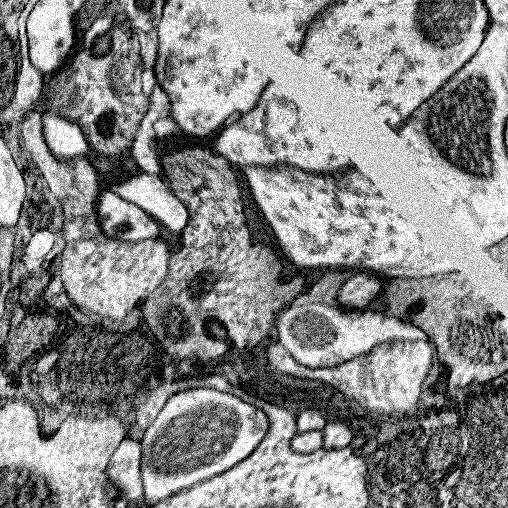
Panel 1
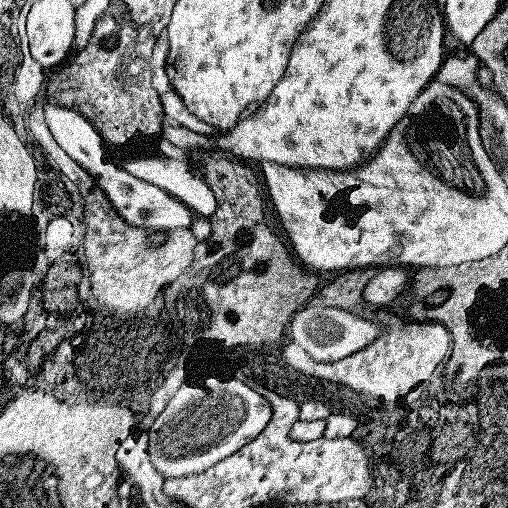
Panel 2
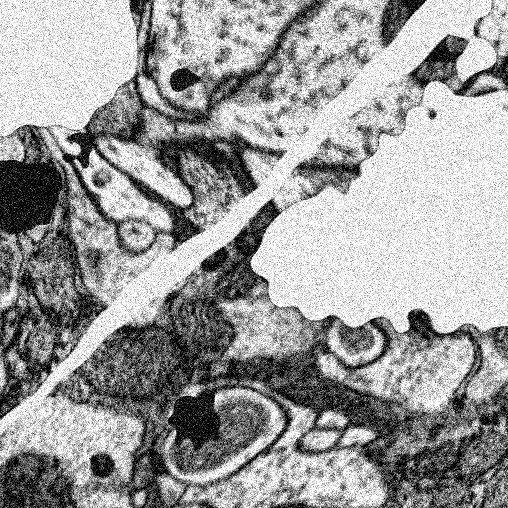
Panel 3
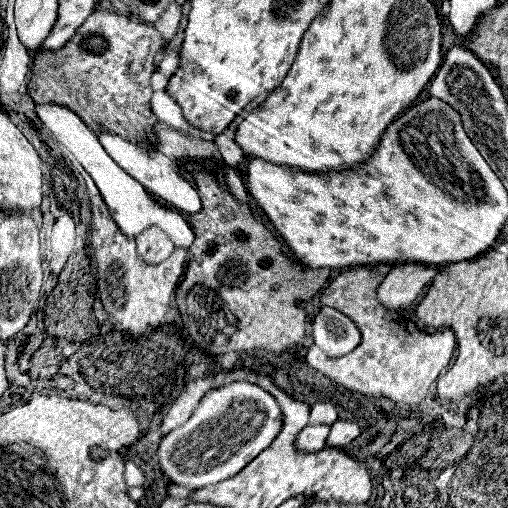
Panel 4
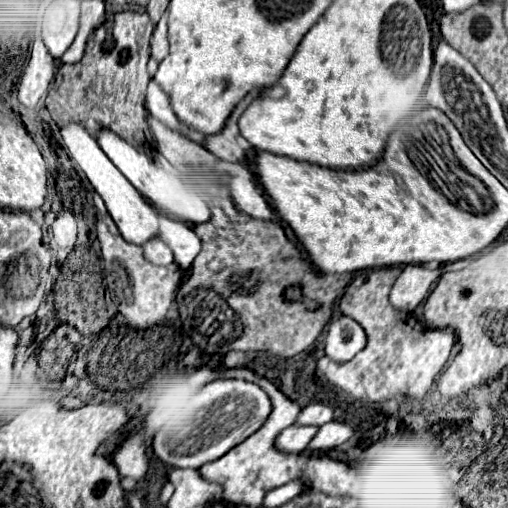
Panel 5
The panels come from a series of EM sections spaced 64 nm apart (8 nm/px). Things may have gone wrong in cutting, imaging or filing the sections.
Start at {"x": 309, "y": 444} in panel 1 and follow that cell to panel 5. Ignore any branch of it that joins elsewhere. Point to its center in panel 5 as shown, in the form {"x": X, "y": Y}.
{"x": 295, "y": 439}

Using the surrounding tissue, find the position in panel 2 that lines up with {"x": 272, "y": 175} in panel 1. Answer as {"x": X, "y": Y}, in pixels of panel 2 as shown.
{"x": 287, "y": 170}

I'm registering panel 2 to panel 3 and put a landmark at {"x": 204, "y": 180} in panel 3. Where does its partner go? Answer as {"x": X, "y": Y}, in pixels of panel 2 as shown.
{"x": 229, "y": 188}

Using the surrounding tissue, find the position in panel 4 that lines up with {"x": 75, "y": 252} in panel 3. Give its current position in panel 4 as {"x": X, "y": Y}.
{"x": 91, "y": 274}

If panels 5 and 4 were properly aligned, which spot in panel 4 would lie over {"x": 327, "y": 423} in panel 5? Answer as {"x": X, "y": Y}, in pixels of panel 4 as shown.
{"x": 334, "y": 423}

